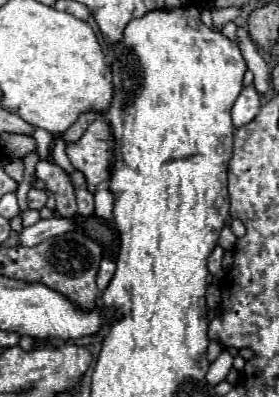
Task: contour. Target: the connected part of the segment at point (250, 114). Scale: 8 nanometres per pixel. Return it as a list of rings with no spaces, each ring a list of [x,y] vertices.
[[[244,87],[240,97],[236,99],[234,107],[232,107],[232,123],[234,127],[242,127],[246,123],[250,123],[260,111],[260,99],[254,87]]]

